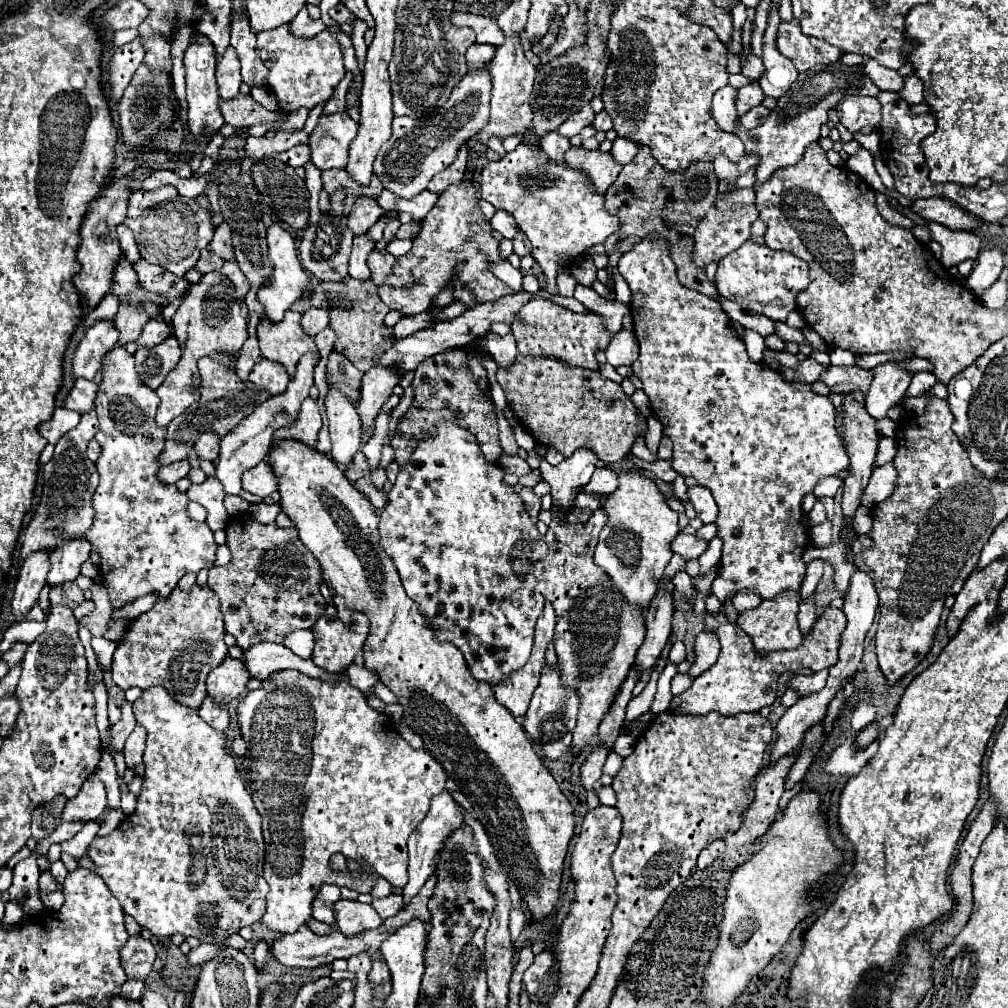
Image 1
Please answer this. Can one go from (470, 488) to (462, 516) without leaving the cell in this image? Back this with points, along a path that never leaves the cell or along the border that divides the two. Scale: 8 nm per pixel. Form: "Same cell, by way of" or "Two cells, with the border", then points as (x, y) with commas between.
Same cell, by way of (467, 502)

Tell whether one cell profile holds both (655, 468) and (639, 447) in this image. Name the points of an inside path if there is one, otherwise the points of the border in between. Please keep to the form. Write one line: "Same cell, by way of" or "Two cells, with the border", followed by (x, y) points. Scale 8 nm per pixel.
Two cells, with the border (631, 452), (632, 454), (634, 454), (634, 456), (636, 456), (636, 458), (640, 458), (640, 460), (644, 460), (646, 462), (652, 463), (659, 459)

